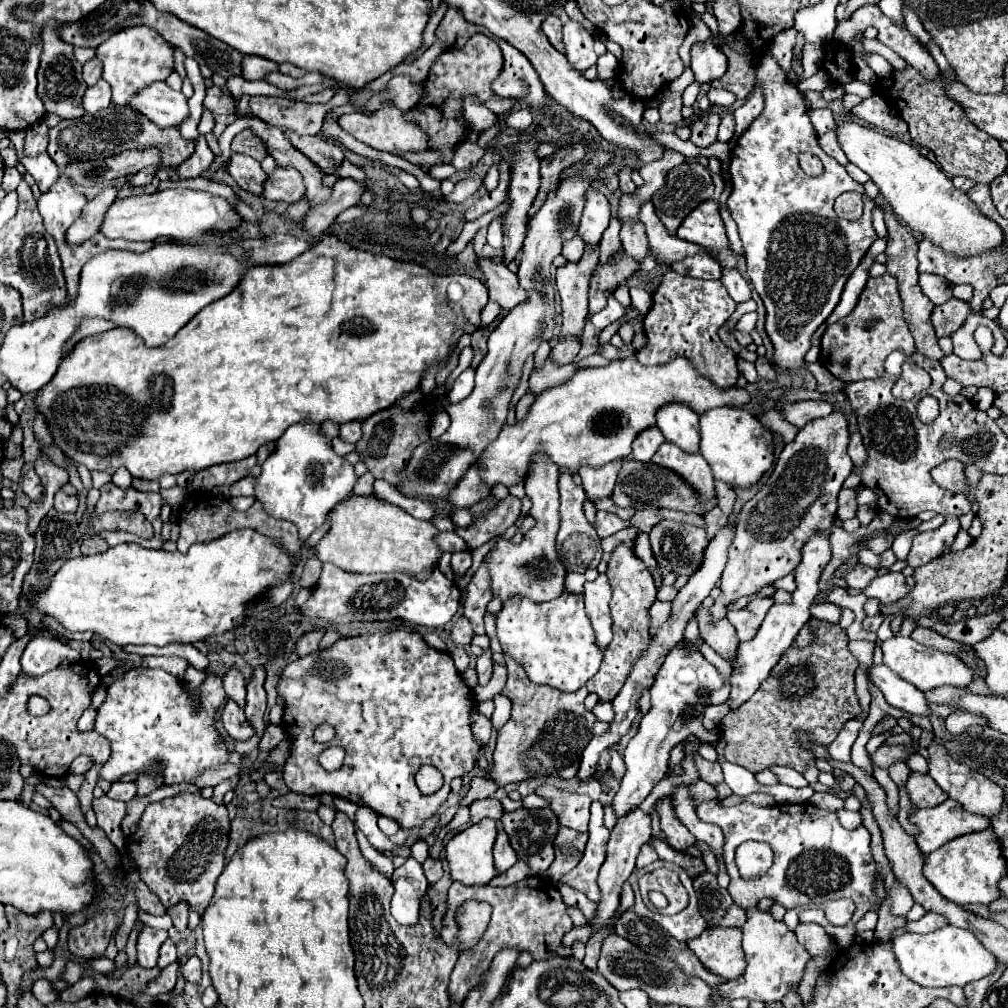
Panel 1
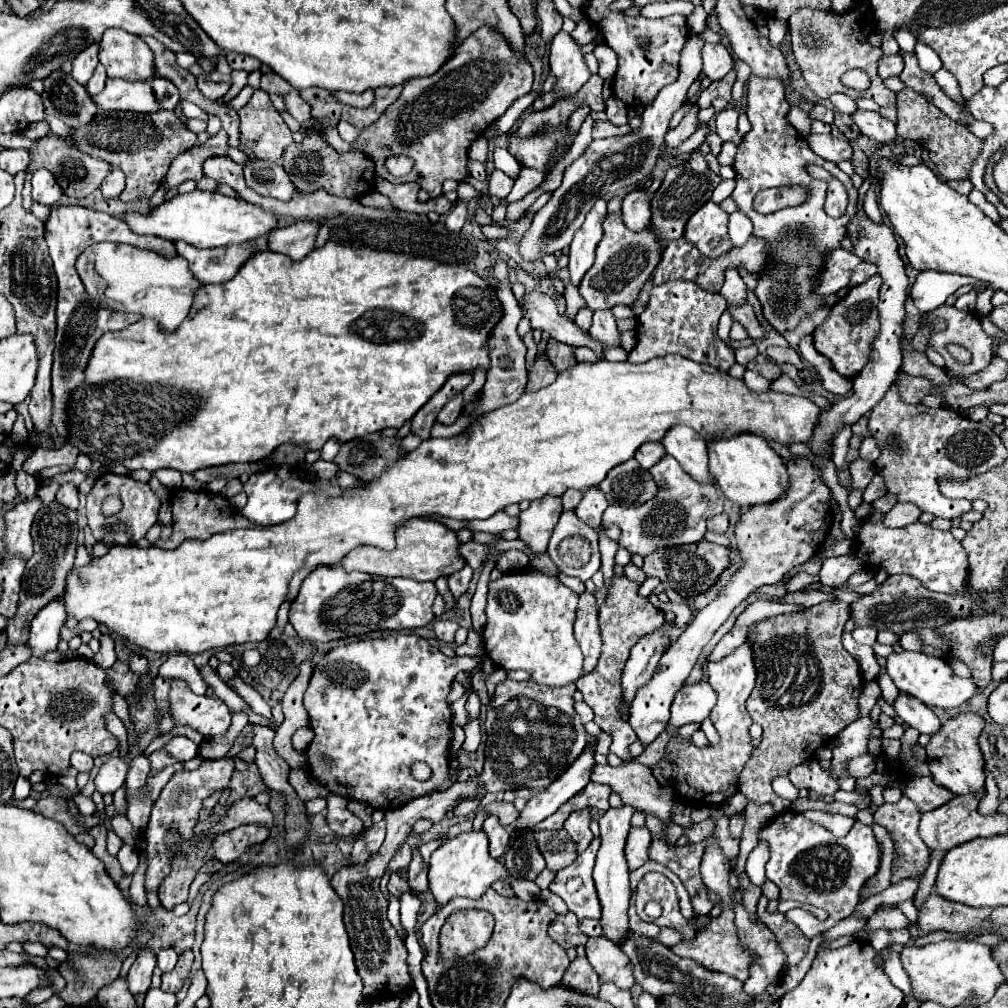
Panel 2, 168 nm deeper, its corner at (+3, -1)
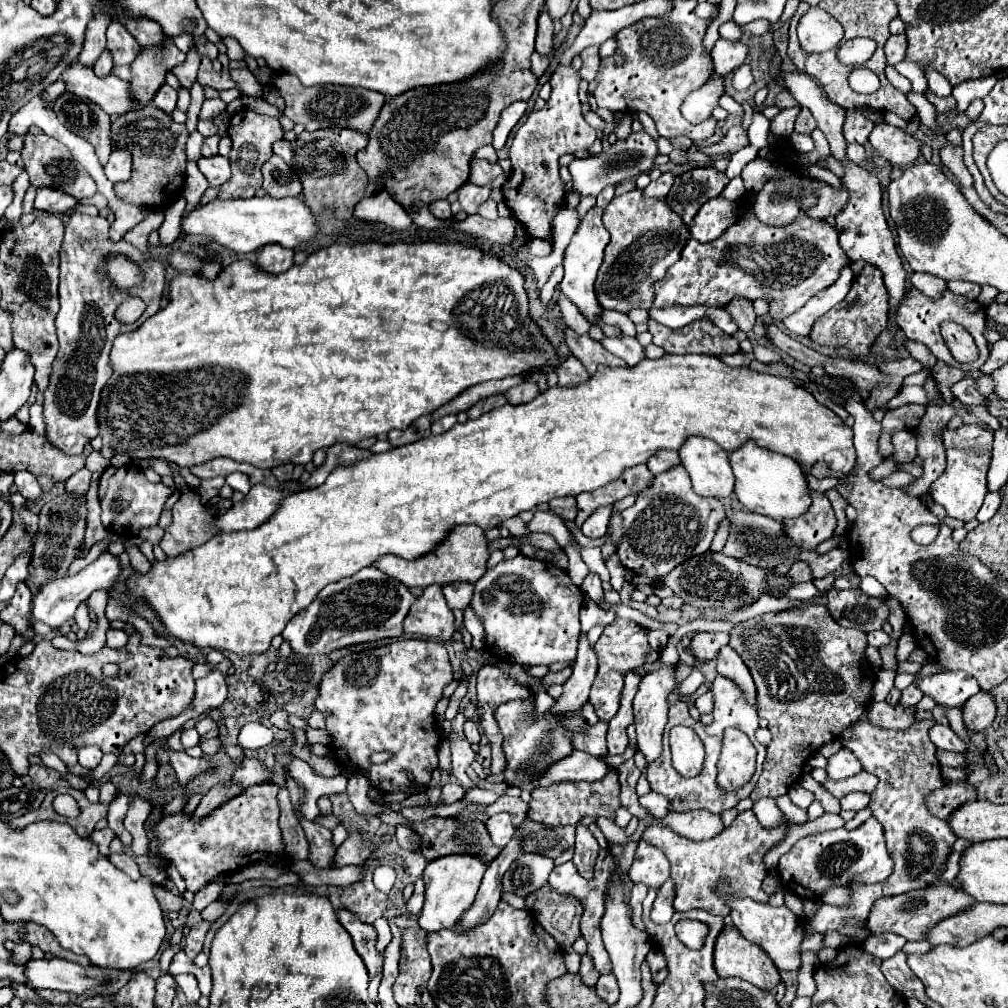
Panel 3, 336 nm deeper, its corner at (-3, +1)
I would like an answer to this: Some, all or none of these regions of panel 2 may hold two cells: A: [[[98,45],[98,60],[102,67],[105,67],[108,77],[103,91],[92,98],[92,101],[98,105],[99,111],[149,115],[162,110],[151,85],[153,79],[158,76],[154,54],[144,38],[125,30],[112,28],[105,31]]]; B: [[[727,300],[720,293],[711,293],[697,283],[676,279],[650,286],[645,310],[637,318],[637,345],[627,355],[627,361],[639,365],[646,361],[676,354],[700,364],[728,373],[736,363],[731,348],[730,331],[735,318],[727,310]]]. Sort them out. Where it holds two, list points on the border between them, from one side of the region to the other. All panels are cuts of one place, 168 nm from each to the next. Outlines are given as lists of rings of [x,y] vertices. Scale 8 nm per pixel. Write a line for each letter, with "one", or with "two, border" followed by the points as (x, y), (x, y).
A: two, border (108, 78), (141, 79), (150, 82)
B: two, border (725, 310), (718, 320), (717, 335), (728, 343)

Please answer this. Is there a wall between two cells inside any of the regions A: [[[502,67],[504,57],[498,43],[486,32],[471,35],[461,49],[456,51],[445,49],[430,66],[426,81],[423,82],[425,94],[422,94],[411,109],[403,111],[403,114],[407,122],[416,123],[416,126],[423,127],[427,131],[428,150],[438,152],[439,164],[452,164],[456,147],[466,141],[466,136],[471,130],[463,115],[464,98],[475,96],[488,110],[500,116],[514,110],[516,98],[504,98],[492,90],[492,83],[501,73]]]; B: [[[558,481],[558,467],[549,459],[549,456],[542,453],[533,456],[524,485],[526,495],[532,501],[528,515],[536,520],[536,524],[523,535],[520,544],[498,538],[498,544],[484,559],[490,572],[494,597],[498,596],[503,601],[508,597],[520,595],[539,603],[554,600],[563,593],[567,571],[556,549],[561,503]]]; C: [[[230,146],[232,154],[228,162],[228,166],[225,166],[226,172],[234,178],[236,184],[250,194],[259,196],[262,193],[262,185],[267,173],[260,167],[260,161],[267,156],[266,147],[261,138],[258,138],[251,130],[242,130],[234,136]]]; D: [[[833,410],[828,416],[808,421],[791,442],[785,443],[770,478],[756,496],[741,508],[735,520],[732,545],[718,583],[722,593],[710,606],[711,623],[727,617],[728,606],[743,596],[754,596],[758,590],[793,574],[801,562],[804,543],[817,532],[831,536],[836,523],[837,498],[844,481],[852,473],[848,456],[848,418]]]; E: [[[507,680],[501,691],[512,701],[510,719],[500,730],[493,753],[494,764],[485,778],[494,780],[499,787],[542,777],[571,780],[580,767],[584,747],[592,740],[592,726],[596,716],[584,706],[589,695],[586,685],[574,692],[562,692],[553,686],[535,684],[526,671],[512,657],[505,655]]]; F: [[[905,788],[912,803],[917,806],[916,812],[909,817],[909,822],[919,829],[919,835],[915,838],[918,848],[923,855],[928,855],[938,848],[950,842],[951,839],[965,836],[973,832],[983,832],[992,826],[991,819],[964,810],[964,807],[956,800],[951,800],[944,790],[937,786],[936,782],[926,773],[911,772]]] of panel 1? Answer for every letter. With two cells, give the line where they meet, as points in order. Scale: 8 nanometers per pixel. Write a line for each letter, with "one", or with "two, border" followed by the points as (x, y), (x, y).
A: one
B: one
C: two, border (233, 153), (245, 153), (259, 161)
D: one
E: one
F: two, border (948, 798), (936, 805), (917, 809)

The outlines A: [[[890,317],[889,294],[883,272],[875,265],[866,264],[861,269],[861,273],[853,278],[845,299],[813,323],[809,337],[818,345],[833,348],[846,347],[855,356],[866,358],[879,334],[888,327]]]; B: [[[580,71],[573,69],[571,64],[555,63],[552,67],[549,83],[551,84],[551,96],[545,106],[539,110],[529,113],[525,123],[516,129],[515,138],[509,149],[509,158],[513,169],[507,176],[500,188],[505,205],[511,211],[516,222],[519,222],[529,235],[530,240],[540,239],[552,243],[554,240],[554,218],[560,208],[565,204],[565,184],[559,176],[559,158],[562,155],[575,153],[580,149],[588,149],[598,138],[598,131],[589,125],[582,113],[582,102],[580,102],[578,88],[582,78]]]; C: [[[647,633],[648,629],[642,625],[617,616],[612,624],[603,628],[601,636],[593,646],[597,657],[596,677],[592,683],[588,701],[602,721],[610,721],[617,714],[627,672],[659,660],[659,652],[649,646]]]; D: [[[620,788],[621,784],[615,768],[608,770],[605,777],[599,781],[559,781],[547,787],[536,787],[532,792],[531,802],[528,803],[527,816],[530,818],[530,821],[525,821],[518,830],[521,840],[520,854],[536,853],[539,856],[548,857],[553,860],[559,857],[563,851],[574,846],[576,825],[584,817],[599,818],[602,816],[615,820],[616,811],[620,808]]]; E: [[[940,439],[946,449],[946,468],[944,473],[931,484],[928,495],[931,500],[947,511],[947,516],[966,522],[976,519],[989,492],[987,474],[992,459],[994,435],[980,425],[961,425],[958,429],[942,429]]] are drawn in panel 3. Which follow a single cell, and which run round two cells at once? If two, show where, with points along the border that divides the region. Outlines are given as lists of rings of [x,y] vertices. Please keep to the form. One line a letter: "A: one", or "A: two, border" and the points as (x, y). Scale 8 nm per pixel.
A: one
B: one
C: one
D: two, border (530, 820), (550, 826), (566, 824), (575, 826)
E: one

